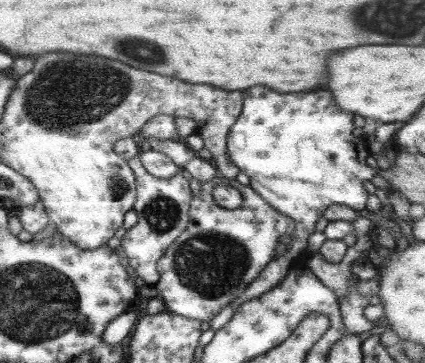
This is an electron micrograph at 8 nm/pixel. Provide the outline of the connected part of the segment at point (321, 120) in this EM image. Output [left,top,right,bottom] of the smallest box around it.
[209,85,377,331]

